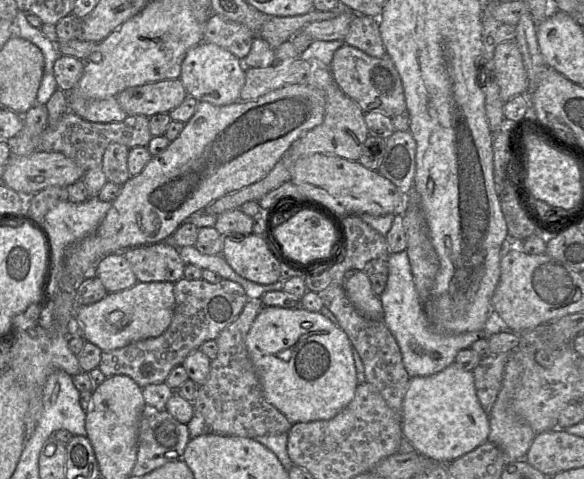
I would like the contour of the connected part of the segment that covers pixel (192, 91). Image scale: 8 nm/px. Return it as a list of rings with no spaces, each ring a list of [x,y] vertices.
[[[202,41],[186,53],[181,65],[180,80],[188,96],[198,102],[223,106],[240,101],[240,92],[245,84],[246,67],[243,61],[222,47]]]

